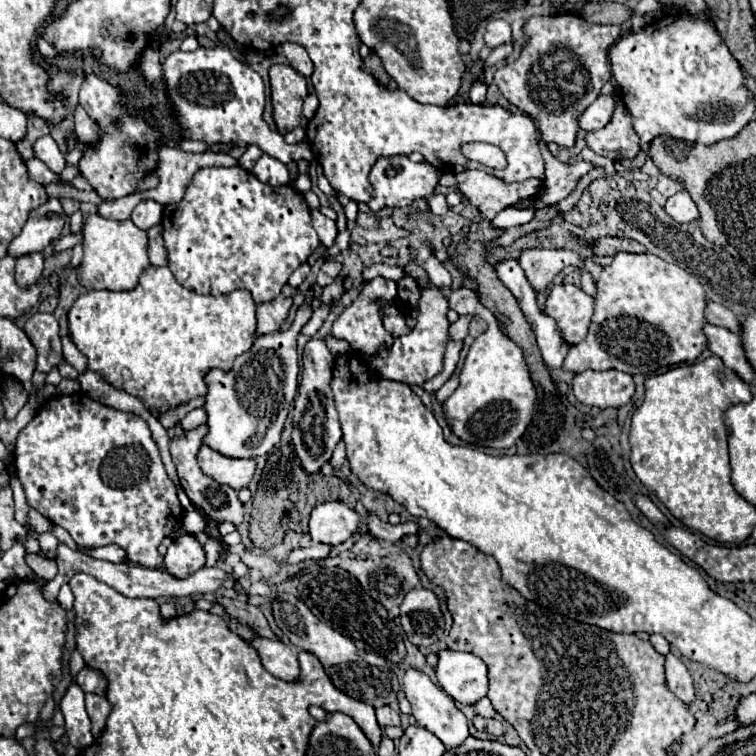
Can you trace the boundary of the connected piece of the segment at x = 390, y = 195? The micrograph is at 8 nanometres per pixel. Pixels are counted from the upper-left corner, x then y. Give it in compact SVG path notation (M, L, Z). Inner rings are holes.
M394 155L394 157L382 157L380 161L376 161L370 173L370 181L374 187L374 197L368 203L368 207L372 211L380 211L382 207L406 207L420 197L432 195L438 185L438 175L428 161L412 163L406 155Z

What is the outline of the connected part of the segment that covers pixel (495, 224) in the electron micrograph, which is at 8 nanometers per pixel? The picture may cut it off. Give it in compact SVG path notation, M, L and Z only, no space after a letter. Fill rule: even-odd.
M510 207L510 209L500 211L490 221L490 227L492 229L508 229L508 227L514 227L514 225L524 225L532 217L534 217L534 209L516 209L516 207Z

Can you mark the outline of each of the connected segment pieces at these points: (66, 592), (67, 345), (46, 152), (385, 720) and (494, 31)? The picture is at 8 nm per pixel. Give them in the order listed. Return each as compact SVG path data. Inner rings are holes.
M68 583L60 589L58 603L60 603L60 607L62 607L62 609L66 609L66 611L70 611L70 609L72 609L72 605L74 605L74 595L72 595L72 589L70 589L70 585L68 585Z
M66 335L66 337L62 337L62 349L64 349L64 359L72 365L72 367L76 367L80 373L82 371L86 371L86 361L84 361L84 355L76 349L76 345L72 343L72 339Z
M50 135L40 137L40 139L36 141L36 145L34 145L34 155L36 155L42 163L46 163L46 167L52 169L54 173L60 173L60 171L66 167L64 155L60 153L58 145L52 141Z
M388 705L376 709L376 719L378 719L378 725L380 725L380 727L386 727L386 725L400 725L400 713L394 711L394 709L388 707Z
M494 19L494 21L488 23L486 33L484 33L484 43L486 43L486 47L496 49L496 47L508 43L510 39L512 39L510 25L508 25L504 19Z

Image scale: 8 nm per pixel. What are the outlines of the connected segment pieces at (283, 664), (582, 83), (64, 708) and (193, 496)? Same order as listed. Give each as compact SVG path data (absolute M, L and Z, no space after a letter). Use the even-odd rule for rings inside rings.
M254 637L248 641L248 645L256 649L262 667L272 675L284 681L296 681L296 677L300 675L298 659L296 659L298 649L294 645L278 639L266 639L266 637Z
M548 15L548 17L530 17L524 25L526 45L520 51L520 57L500 67L494 73L494 83L502 91L502 95L516 105L520 111L528 113L546 143L554 141L560 147L572 147L578 131L578 117L580 113L600 95L602 85L610 79L610 61L608 61L608 49L612 43L620 39L620 27L618 25L596 25L590 23L578 15Z
M72 683L66 691L66 695L62 697L62 703L60 703L60 711L66 719L66 735L70 739L70 743L76 747L76 749L86 749L92 745L94 737L90 733L90 717L86 713L86 707L84 707L84 691L80 689L80 685Z
M206 425L194 429L194 431L188 431L188 433L182 433L178 429L170 429L170 453L172 453L172 461L176 465L180 485L186 491L188 499L192 501L192 505L196 505L196 509L206 519L210 519L214 523L226 523L226 521L230 521L230 523L234 523L238 527L242 523L242 517L244 517L244 507L238 501L236 491L232 487L228 487L228 485L220 485L220 483L212 481L210 477L206 477L202 473L202 469L198 467L198 463L196 463L196 453L202 447L202 437L204 437L206 431L208 431Z

